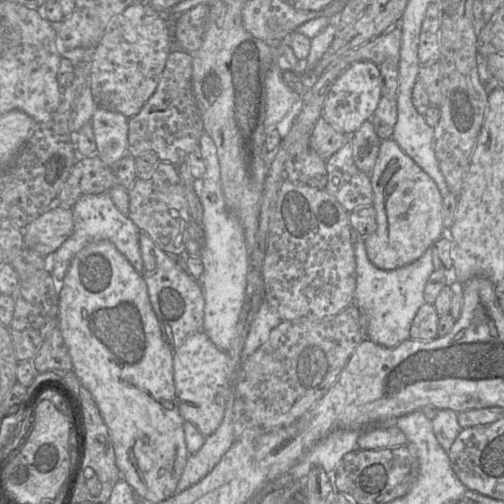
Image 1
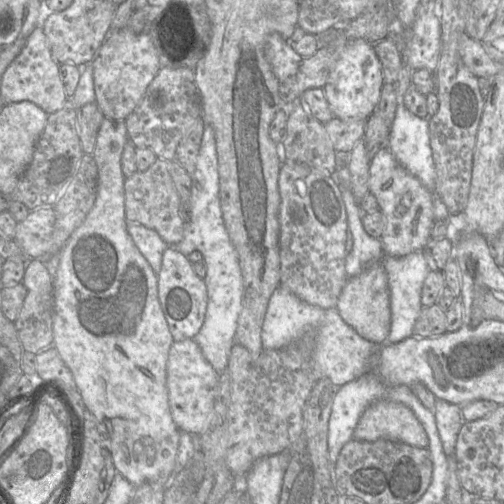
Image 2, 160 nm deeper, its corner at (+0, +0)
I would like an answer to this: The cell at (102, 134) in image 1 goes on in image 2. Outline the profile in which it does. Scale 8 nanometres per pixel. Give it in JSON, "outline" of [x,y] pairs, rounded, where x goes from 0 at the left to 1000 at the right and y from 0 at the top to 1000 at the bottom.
{"outline":[[[206,232],[198,250],[185,306],[194,335],[194,369],[188,403],[161,446],[145,460],[121,498],[121,514],[105,552],[105,687],[145,742],[151,766],[159,778],[169,808],[212,853],[218,873],[218,897],[232,938],[250,948],[264,964],[282,960],[331,962],[343,944],[353,879],[359,855],[347,843],[333,800],[331,714],[337,690],[345,679],[335,657],[331,635],[319,613],[313,591],[313,550],[294,518],[280,504],[252,458],[248,429],[248,355],[242,341],[242,306],[248,286],[256,280],[248,238],[226,238]]]}

